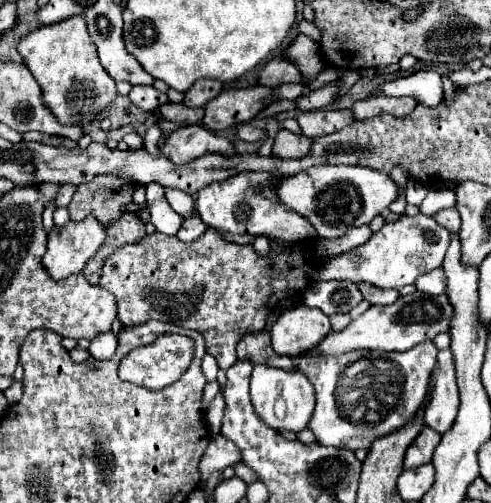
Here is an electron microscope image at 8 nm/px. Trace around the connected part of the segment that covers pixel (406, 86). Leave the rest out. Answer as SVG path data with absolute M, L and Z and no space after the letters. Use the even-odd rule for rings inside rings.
M419 70L411 76L383 82L369 96L411 96L419 104L435 106L443 98L443 84L439 72Z

